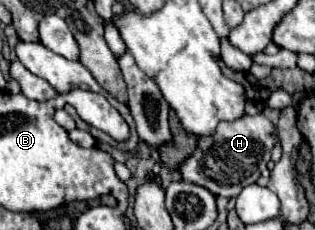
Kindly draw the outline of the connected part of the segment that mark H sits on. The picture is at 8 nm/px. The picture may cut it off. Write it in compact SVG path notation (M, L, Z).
M263 113L243 115L243 119L219 123L215 135L199 139L195 153L181 163L179 171L185 181L201 185L209 189L213 195L223 195L227 199L237 197L247 185L259 179L261 171L271 161L271 149L275 147L275 143L275 127Z

